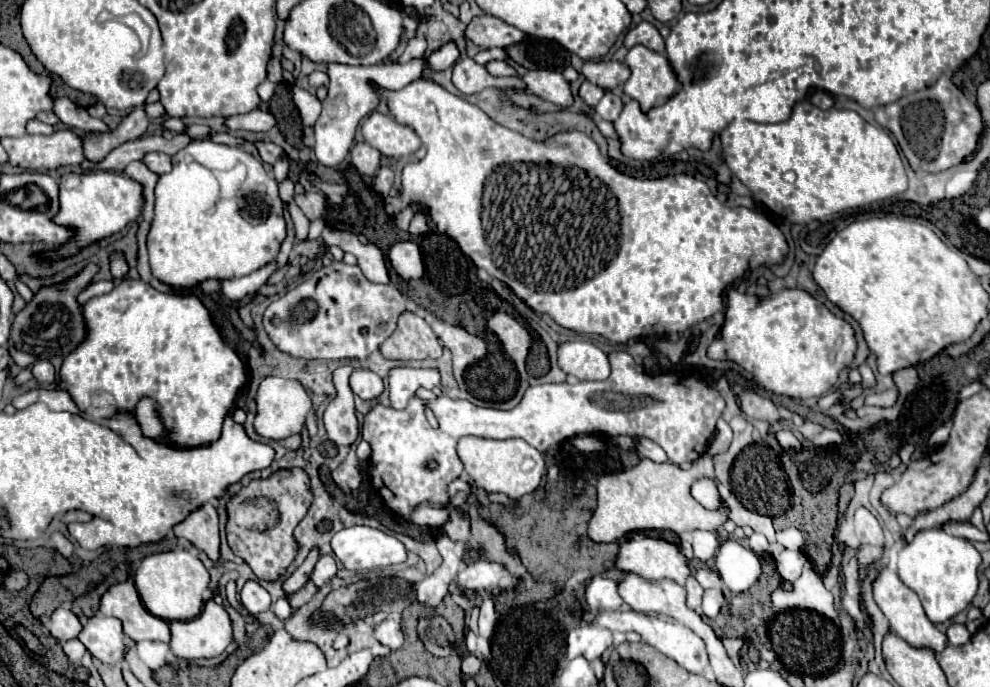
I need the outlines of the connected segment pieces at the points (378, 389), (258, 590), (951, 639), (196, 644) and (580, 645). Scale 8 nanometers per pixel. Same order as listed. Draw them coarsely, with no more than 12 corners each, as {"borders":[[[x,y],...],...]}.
{"borders":[[[355,368],[349,378],[353,394],[375,400],[383,380],[367,368]],[[255,580],[239,596],[253,614],[271,610],[271,594]],[[951,624],[945,636],[953,646],[963,646],[971,638],[965,624]],[[215,600],[199,616],[171,622],[177,658],[219,656],[233,642],[231,618]],[[581,624],[567,636],[567,658],[595,660],[613,644],[607,628]]]}

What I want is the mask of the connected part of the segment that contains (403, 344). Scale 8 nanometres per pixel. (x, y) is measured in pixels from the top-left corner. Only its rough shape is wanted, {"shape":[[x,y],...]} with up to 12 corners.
{"shape":[[413,312],[381,344],[389,360],[439,358],[441,342]]}

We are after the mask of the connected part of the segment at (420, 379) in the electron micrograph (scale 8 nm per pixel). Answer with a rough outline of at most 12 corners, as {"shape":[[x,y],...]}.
{"shape":[[437,368],[389,370],[391,406],[401,410],[417,388],[433,390]]}

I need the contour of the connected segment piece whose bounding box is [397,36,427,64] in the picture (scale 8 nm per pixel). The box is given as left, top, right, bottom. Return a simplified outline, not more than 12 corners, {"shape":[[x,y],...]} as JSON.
{"shape":[[425,38],[409,40],[397,62],[405,64],[423,58],[427,50]]}

